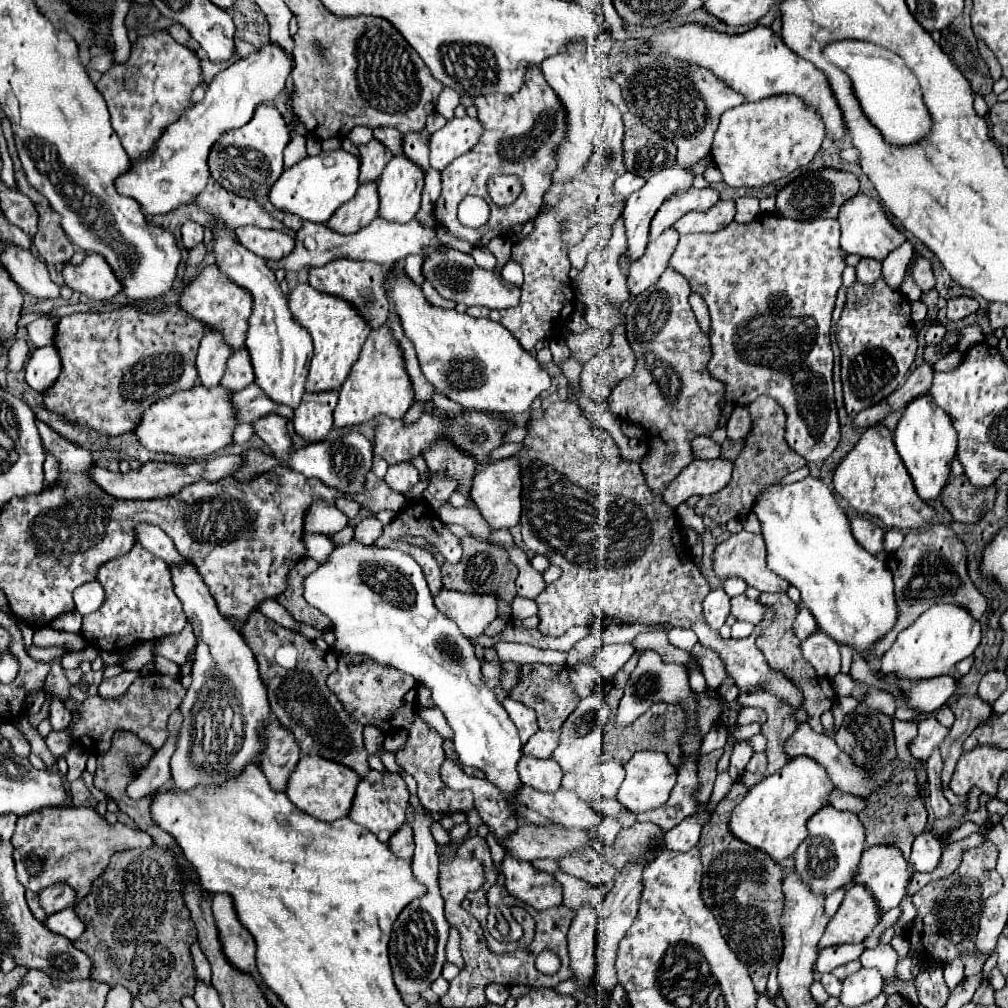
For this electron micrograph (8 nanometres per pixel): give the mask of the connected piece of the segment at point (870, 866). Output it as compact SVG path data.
M880 844L864 850L856 884L862 882L868 886L868 890L878 900L880 912L884 914L900 904L910 884L910 876L910 864L902 852L898 852L898 848Z

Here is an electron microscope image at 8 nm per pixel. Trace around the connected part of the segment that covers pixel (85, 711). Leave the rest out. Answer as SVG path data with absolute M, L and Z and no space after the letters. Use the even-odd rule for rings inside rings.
M158 672L138 676L128 692L116 700L116 704L110 704L110 700L102 700L100 696L86 698L78 708L80 720L74 726L72 738L80 742L88 752L106 752L106 748L110 748L110 736L116 730L130 730L148 742L154 750L160 750L168 740L168 716L178 708L184 694L186 688L178 678Z

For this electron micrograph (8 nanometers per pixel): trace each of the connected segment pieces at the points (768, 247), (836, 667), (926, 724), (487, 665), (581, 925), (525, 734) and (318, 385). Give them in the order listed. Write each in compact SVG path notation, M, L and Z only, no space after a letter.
M760 214L750 224L738 224L730 222L726 228L712 232L712 234L686 234L680 236L680 242L670 258L670 266L678 270L682 276L688 278L692 292L700 294L704 302L708 304L710 318L712 318L712 358L708 362L708 370L714 378L726 382L726 398L734 404L748 404L754 402L760 394L768 394L774 398L786 412L786 442L790 448L794 448L800 456L804 456L808 462L822 462L826 460L834 448L840 442L840 422L838 412L834 404L834 382L832 382L832 348L830 348L830 324L832 324L832 310L836 304L836 292L842 286L842 272L846 268L846 250L840 246L840 224L838 220L812 220L812 222L796 222L792 218L782 218L778 214Z
M814 632L800 642L802 656L816 668L820 676L834 678L840 672L840 650L838 644L828 640L826 634Z
M928 716L918 722L918 736L914 738L914 744L910 746L910 752L920 760L928 760L930 754L936 748L940 748L946 736L948 736L948 728L942 726L934 716Z
M482 662L482 674L484 674L484 678L486 680L490 680L490 678L498 678L500 674L502 674L502 666L498 664L498 662Z
M594 906L578 908L572 926L568 930L568 952L572 960L574 978L580 982L580 988L588 984L596 968L596 924L598 912Z
M506 698L502 702L502 706L506 708L506 712L510 714L514 726L518 728L518 734L520 734L520 740L522 744L528 742L528 738L532 734L538 732L538 724L536 724L536 712L530 710L528 706L524 706L522 702L514 702L512 698Z
M308 282L298 284L288 294L288 306L296 320L310 332L314 340L314 358L310 362L310 374L306 380L308 392L324 392L324 390L338 390L342 382L346 380L350 368L358 360L362 352L364 340L370 336L370 324L358 316L358 310L348 304L346 300L340 300L338 296L326 296L318 290L314 290Z

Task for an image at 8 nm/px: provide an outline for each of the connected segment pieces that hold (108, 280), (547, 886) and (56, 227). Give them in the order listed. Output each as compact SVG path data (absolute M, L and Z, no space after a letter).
M98 254L86 256L80 266L68 262L62 274L72 292L80 292L96 302L108 302L120 292L120 282L112 274L106 260Z
M506 856L500 864L506 890L536 910L562 904L562 886L552 874L536 870L530 862Z
M4 118L2 120L2 128L4 128L4 136L6 136L6 142L8 142L8 150L10 150L10 156L12 156L12 162L14 162L14 172L16 172L16 188L26 194L32 204L36 206L38 210L38 234L32 238L34 246L38 248L40 252L40 258L48 264L66 264L72 254L74 254L74 246L72 242L66 238L66 234L62 232L60 228L60 218L58 214L48 206L48 200L38 194L24 178L24 170L22 170L22 164L18 160L18 154L16 154L16 148L14 148L14 136L12 136L12 128L10 128L10 122Z

